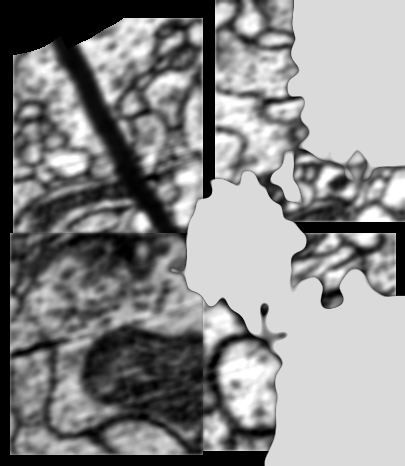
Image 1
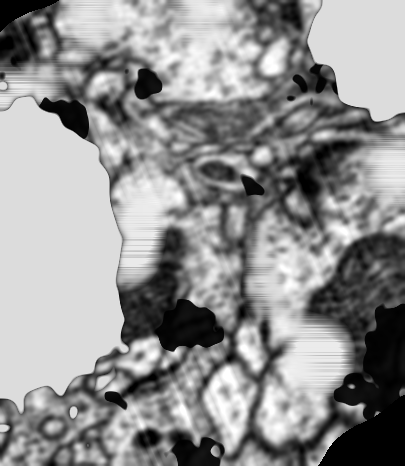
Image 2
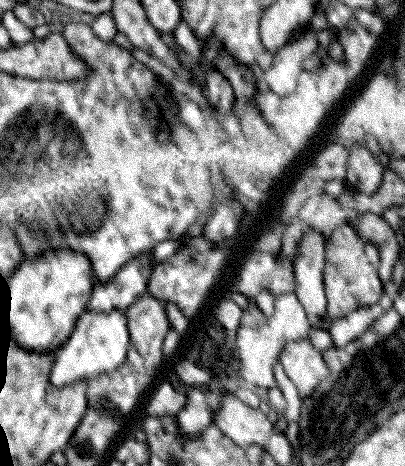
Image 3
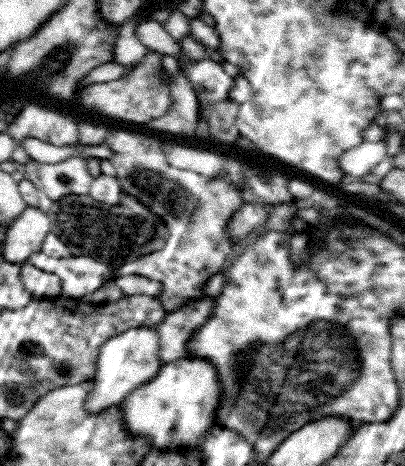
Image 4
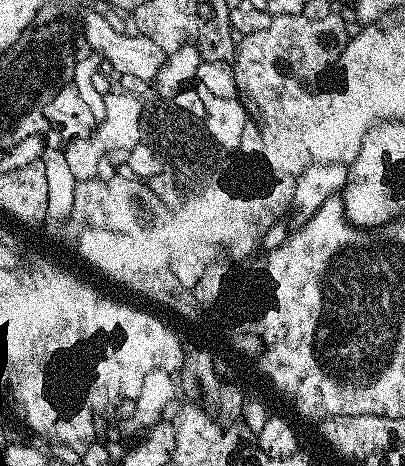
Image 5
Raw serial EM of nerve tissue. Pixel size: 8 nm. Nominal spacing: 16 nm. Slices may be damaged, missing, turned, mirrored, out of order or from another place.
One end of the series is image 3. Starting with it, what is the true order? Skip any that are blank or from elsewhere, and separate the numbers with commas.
3, 5, 2, 4, 1

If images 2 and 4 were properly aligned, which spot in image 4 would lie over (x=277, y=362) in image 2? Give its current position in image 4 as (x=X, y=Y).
(x=184, y=366)

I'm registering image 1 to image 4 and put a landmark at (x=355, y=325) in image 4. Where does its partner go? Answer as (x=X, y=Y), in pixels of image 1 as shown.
(x=89, y=342)

